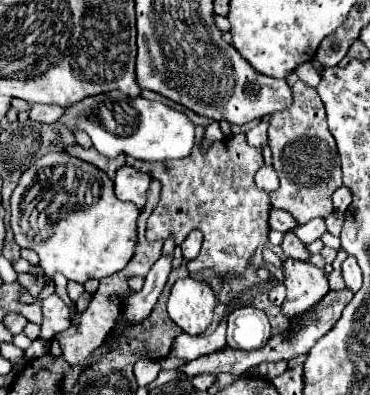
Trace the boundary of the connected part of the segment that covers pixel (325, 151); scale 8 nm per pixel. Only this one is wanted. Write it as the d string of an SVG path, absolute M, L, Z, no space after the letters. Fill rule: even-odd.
M302 81L292 85L294 103L280 113L270 115L268 145L272 149L272 167L278 173L280 187L270 193L270 203L276 209L288 211L298 223L308 223L314 217L328 217L334 213L332 193L342 187L342 169L336 141L326 125L326 109L318 99L316 87ZM290 183L290 199L288 199Z

